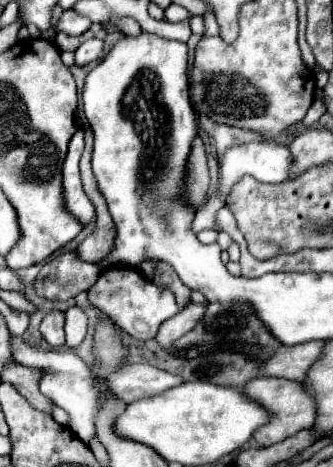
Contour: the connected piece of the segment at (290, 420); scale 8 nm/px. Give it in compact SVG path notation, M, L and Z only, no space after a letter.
M255 377L251 379L249 383L243 385L243 395L247 395L249 399L253 399L255 403L259 403L269 415L269 423L265 423L263 427L259 427L255 433L253 433L253 439L261 445L261 447L267 447L267 445L275 445L287 437L293 437L297 431L301 429L309 429L315 421L315 403L313 403L313 397L309 395L307 399L307 391L301 383L295 383L295 381L287 381L287 379L269 379L269 377Z

